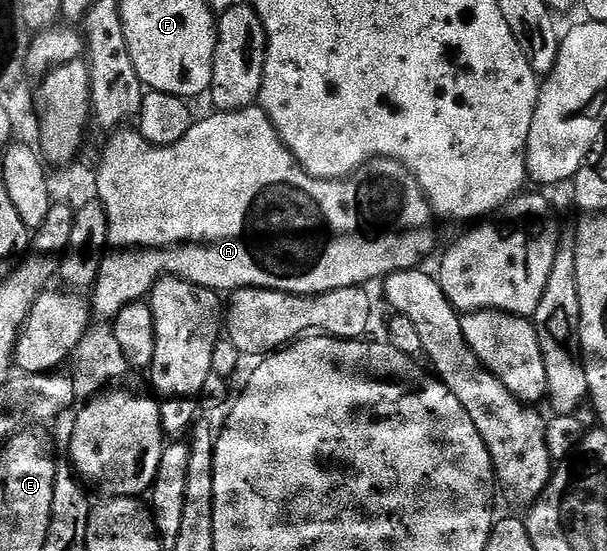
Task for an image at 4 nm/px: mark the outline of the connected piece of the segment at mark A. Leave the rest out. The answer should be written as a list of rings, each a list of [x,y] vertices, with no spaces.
[[[255,104],[246,106],[244,110],[211,112],[208,118],[203,118],[200,122],[199,119],[192,121],[189,132],[185,132],[185,136],[181,136],[175,146],[149,144],[135,128],[116,129],[108,138],[111,139],[99,158],[99,171],[95,174],[95,182],[93,181],[98,201],[105,208],[109,224],[107,251],[89,294],[89,305],[94,317],[99,320],[113,320],[121,308],[131,302],[146,299],[151,293],[151,285],[165,274],[176,274],[178,278],[216,292],[232,292],[246,286],[255,286],[257,289],[279,290],[282,293],[314,295],[346,286],[363,286],[371,278],[384,279],[398,270],[416,269],[422,263],[419,261],[435,246],[437,219],[431,212],[431,205],[427,202],[421,184],[411,175],[411,169],[404,162],[399,162],[396,158],[372,158],[345,178],[315,178],[301,168],[301,164],[292,156],[273,128],[269,116]]]

